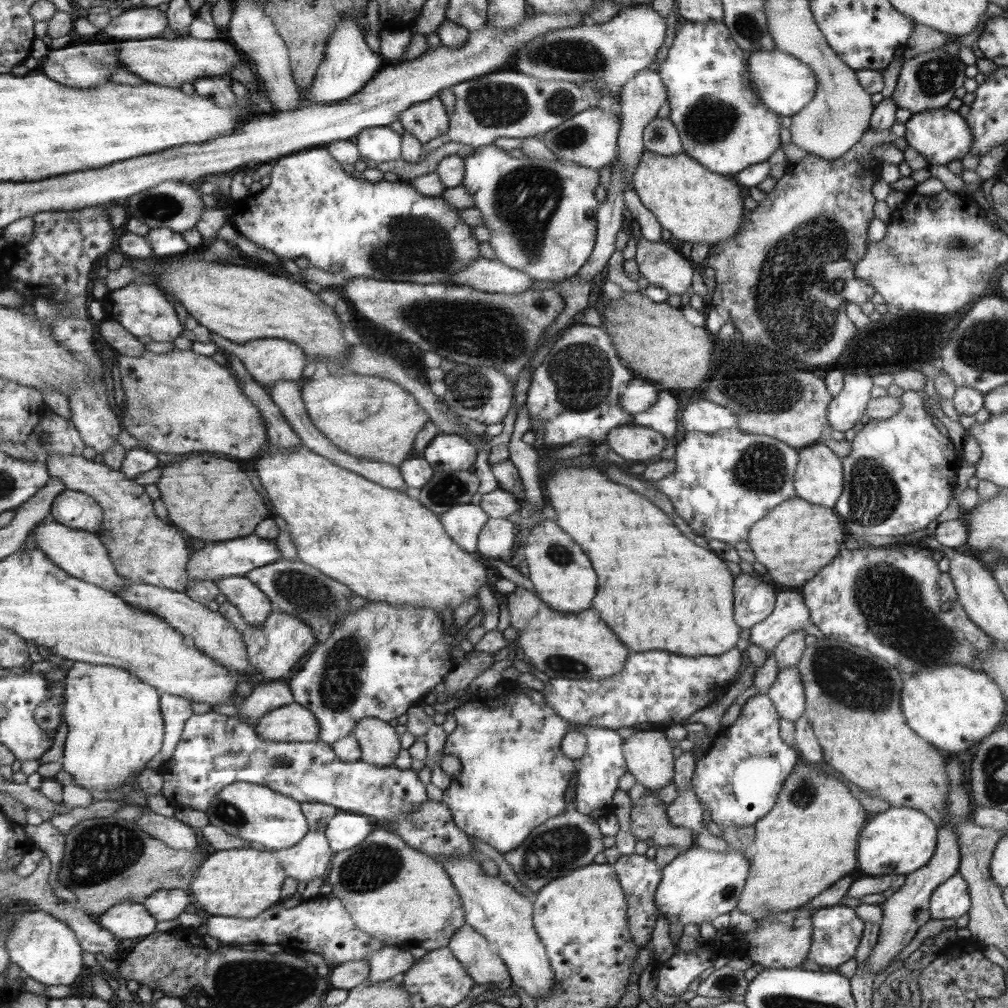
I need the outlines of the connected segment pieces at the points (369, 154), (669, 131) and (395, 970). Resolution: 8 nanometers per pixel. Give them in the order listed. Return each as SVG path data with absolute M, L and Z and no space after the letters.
M389 126L365 129L358 138L356 147L365 160L392 162L402 157L400 137Z
M654 118L643 133L644 149L660 156L681 154L682 139L678 132L669 119Z
M385 945L379 951L372 952L370 955L361 959L368 961L370 964L369 977L372 982L383 981L395 977L396 975L403 976L405 972L410 970L410 968L417 962L408 948L402 946L393 947L392 945Z

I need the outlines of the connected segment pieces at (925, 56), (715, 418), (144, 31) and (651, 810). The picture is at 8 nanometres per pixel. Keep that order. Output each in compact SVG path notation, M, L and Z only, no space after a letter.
M941 49L919 54L914 58L905 59L896 82L892 98L899 108L904 108L912 115L925 111L936 111L946 108L947 104L954 98L954 91L966 80L964 70L967 66L960 61L958 55L948 55Z
M692 400L679 411L679 424L682 432L706 432L709 435L737 426L739 417L724 405L711 400Z
M140 7L112 17L101 36L111 40L142 40L160 37L167 29L167 15L158 7Z
M647 790L645 795L642 796L641 799L638 799L631 807L630 824L633 835L637 839L642 839L646 842L648 838L652 838L655 845L676 846L680 852L687 851L694 847L695 833L685 826L672 826L666 814L667 806L666 801L659 799L656 791L652 792L651 790Z

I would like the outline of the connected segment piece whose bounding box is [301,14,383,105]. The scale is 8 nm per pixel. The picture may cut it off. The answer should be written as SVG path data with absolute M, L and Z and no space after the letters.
M345 16L335 27L326 45L326 58L319 64L318 76L314 83L301 96L303 104L326 104L348 99L370 82L379 70L382 69L383 58L375 52L365 41L363 28L359 27L358 16Z

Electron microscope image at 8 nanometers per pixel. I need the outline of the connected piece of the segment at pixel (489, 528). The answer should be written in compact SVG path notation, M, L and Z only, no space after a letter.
M489 518L479 535L478 555L482 558L507 559L519 543L519 531L506 518Z

